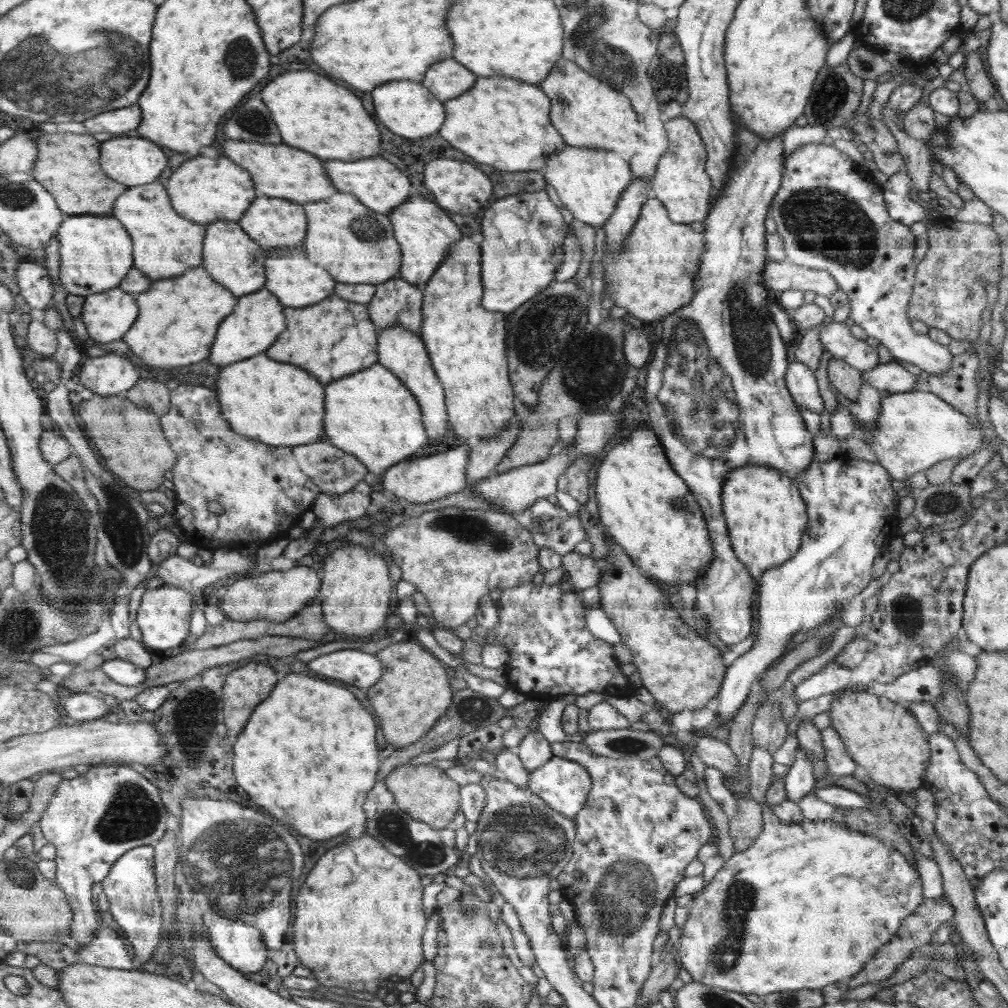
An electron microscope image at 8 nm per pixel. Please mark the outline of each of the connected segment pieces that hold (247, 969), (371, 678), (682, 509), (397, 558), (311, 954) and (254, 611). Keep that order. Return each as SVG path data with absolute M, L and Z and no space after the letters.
M215 910L205 914L204 927L211 932L216 950L242 973L256 973L266 962L266 943L255 925L228 920Z
M355 646L355 648L358 648L358 650L336 650L336 652L318 656L318 658L307 662L308 668L312 672L316 672L316 674L328 676L328 678L333 678L337 681L342 680L342 682L346 682L350 686L356 686L360 690L366 690L366 688L370 688L378 679L381 679L386 668L377 659L376 655L361 651L359 646Z
M650 428L635 429L626 441L618 443L598 468L596 498L601 522L613 542L631 557L643 574L674 586L692 584L705 575L714 550L706 517L690 486L677 473L659 437Z
M450 506L427 511L418 517L407 517L401 525L383 535L382 543L394 564L402 570L402 580L414 584L424 595L435 624L449 630L474 618L480 599L491 590L504 591L532 583L540 570L539 558L536 558L538 548L534 546L528 529L522 528L512 514L498 512L496 508L483 510Z
M364 834L364 836L362 836L362 838L348 838L348 840L346 840L346 842L344 842L344 844L340 844L340 846L336 846L336 848L332 848L332 850L328 850L328 852L326 852L326 854L324 854L324 856L322 856L322 858L320 858L320 860L318 860L318 862L316 862L316 866L314 866L314 868L312 868L312 872L310 872L310 874L308 874L308 878L306 878L306 884L308 884L308 886L302 886L302 888L300 888L300 892L298 892L298 896L296 896L296 916L298 916L298 918L295 918L295 923L294 923L294 924L292 924L292 928L293 928L293 942L294 942L294 950L295 950L295 952L296 952L296 954L297 954L297 956L298 956L298 958L299 958L299 962L300 962L300 965L301 965L301 966L306 966L306 968L309 968L309 969L310 969L310 970L311 970L311 972L312 972L312 974L311 974L311 976L312 976L312 977L314 977L314 978L315 978L315 979L316 979L316 980L317 980L317 981L318 981L318 982L319 982L319 984L321 984L321 985L322 985L322 986L338 986L338 987L340 987L340 988L344 988L344 989L350 989L350 986L352 986L352 988L351 988L351 989L356 989L356 990L358 990L358 991L360 991L360 990L362 990L362 991L366 991L366 990L369 990L369 989L370 989L370 994L371 994L371 989L372 989L372 988L375 988L375 987L376 987L376 988L379 988L379 987L381 987L381 986L382 986L382 985L383 985L383 984L372 984L372 980L386 980L386 978L390 978L390 976L402 976L402 978L405 978L405 979L406 979L406 980L407 980L407 981L408 981L408 980L409 980L409 979L410 979L410 978L411 978L411 976L412 976L412 974L414 974L414 972L416 972L416 970L418 970L418 966L421 966L421 965L422 965L422 960L424 960L424 956L422 956L422 934L424 934L424 926L426 926L426 916L424 916L424 910L422 910L422 884L420 884L420 874L418 874L418 872L416 872L416 870L414 870L414 869L412 869L412 868L410 868L410 866L408 866L408 864L406 864L406 862L402 862L402 860L400 860L400 858L398 858L398 856L392 856L392 854L388 854L388 852L386 852L386 850L384 850L384 848L382 848L382 844L378 844L378 842L376 842L376 840L374 840L374 838L372 838L372 836L366 836L366 834Z
M296 564L285 571L267 571L254 578L239 579L228 586L228 598L224 603L223 612L242 624L262 619L286 622L317 600L320 587L323 586L323 578L321 567L310 568Z

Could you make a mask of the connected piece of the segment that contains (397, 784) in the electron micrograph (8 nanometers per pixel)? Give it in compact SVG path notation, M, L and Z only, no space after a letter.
M430 764L398 766L386 776L384 784L394 794L394 803L396 803L398 808L406 811L410 818L422 822L424 826L430 825L432 828L440 830L458 812L458 806L460 806L458 788L460 786L450 780L446 776L446 772L442 772L442 770L438 770L438 768Z

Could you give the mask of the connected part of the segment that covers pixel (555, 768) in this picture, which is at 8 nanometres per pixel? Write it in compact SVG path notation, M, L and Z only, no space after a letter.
M555 755L540 769L529 772L527 784L527 787L533 793L536 793L536 796L542 801L547 802L552 809L572 820L583 811L583 808L587 804L587 796L590 794L593 786L593 778L584 766L575 761L556 757Z

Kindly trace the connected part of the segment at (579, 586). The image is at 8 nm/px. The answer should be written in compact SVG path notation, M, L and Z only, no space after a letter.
M574 551L561 555L561 564L566 568L569 580L574 585L572 591L576 594L596 586L603 574L603 565L600 560L594 560L589 555Z

